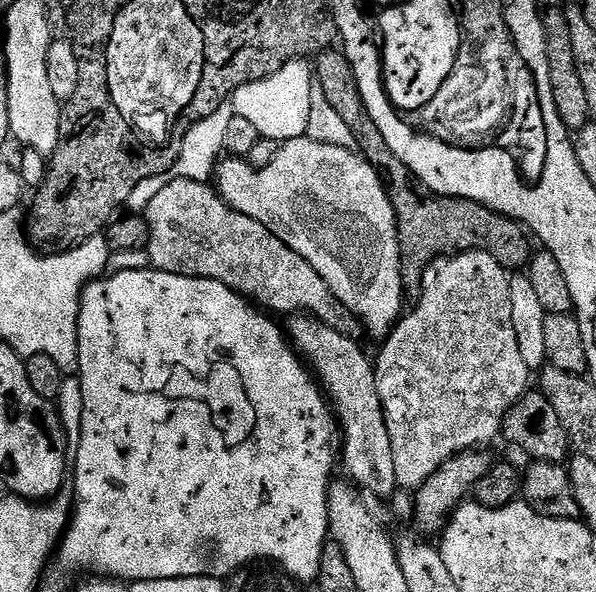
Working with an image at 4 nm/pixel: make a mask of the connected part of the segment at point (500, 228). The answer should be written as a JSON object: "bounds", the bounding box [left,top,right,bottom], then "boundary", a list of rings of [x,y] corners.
{"bounds":[314,47,530,297],"boundary":[[[335,47],[325,48],[322,54],[314,57],[314,80],[322,86],[322,94],[326,94],[330,106],[334,106],[342,122],[346,122],[350,134],[354,134],[354,145],[360,155],[386,181],[386,191],[396,215],[400,277],[409,297],[419,297],[420,280],[424,277],[425,268],[442,256],[455,256],[457,252],[485,252],[493,256],[505,270],[520,270],[527,265],[530,259],[530,236],[515,220],[473,200],[429,192],[392,153],[366,110],[366,102],[358,90],[358,78],[343,51]]]}

